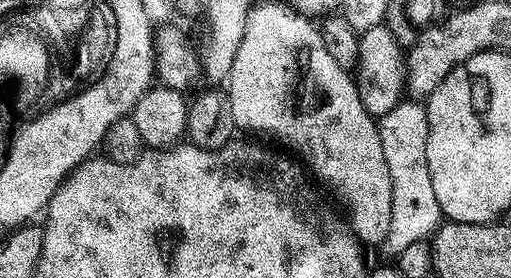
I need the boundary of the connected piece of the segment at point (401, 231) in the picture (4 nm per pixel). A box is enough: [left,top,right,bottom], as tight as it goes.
[379,99,442,255]

